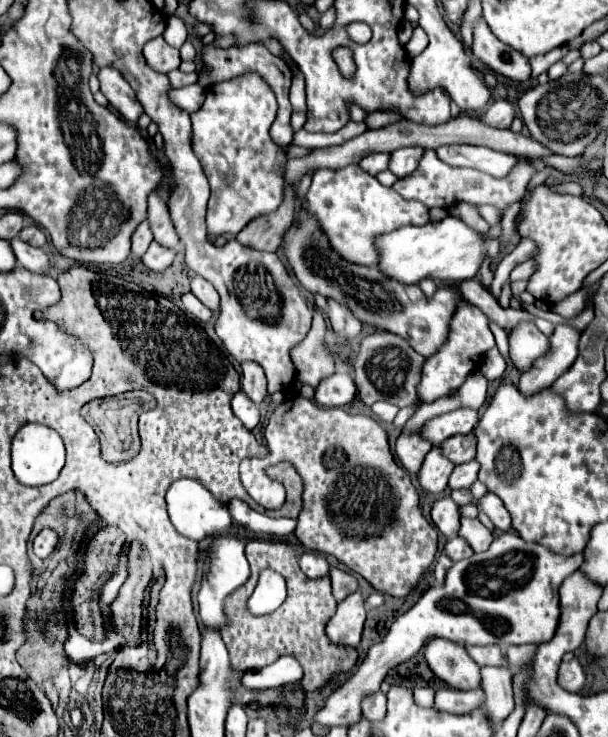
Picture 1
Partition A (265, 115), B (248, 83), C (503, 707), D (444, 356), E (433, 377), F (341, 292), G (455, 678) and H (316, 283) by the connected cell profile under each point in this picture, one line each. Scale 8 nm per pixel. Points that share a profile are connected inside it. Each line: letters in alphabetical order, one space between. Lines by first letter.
A B
C
D E
F H
G

